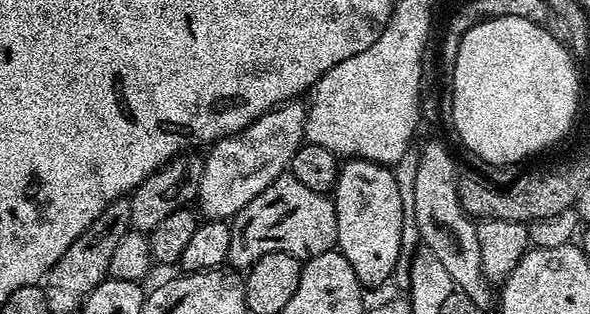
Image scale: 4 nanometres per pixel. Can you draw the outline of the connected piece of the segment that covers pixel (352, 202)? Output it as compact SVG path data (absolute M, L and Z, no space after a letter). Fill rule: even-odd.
M350 157L337 171L337 185L331 191L333 207L337 213L337 245L343 256L355 268L355 276L362 287L381 286L393 274L401 258L401 229L407 226L407 206L401 203L401 186L388 165Z

